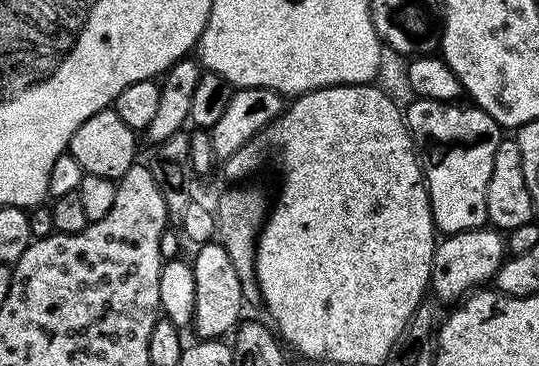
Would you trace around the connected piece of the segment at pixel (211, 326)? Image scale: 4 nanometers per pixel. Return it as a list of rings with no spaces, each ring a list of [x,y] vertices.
[[[220,241],[200,244],[192,252],[191,262],[195,273],[195,313],[192,330],[197,330],[196,338],[221,339],[232,332],[242,322],[241,307],[245,303],[239,277],[231,265],[231,257]]]

